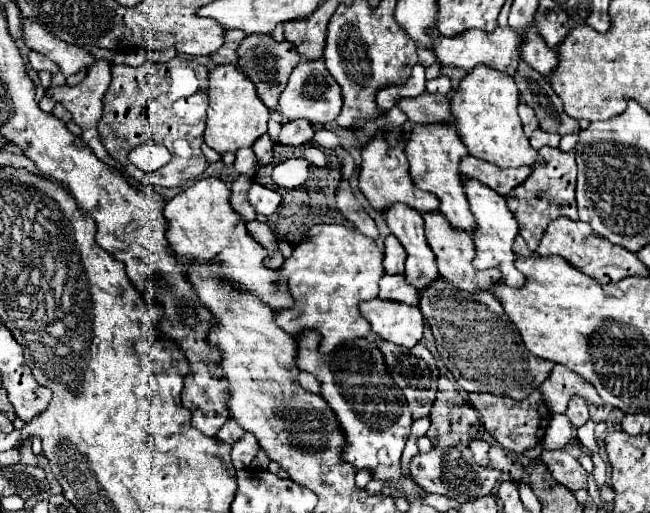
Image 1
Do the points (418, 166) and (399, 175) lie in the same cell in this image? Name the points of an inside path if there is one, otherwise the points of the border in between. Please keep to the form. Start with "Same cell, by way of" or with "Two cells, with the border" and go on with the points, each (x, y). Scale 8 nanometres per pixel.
Two cells, with the border (407, 136), (408, 139), (406, 140), (404, 152), (413, 183), (419, 189), (434, 193), (439, 198), (439, 211)

